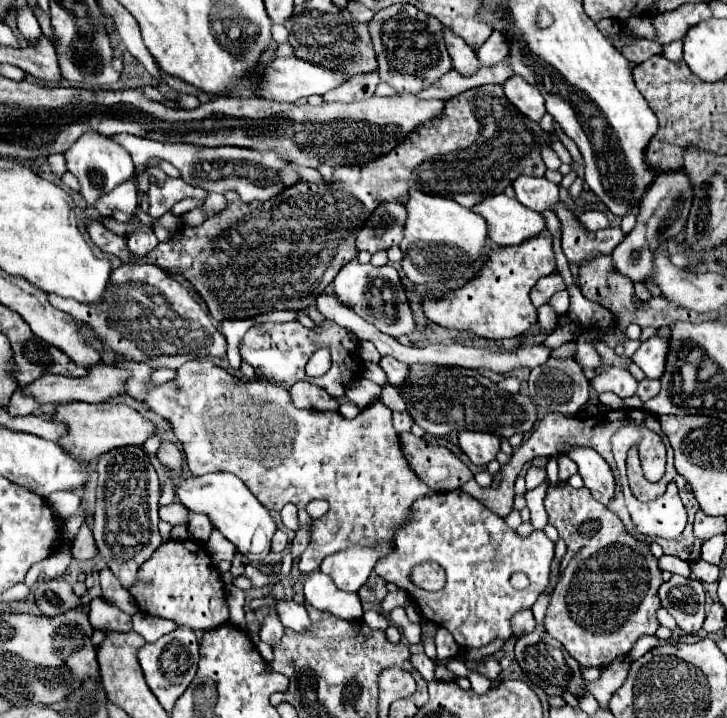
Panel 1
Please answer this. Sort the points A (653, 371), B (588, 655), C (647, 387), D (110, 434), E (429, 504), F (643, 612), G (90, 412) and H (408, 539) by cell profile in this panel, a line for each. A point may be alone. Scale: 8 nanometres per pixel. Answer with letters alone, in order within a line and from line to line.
A
B F
C
D G
E H

